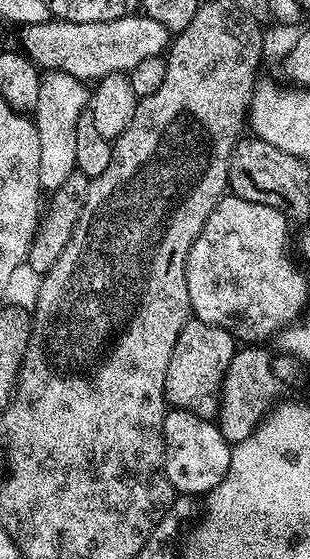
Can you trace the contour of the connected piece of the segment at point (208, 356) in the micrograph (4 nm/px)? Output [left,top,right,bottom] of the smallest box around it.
[165,320,237,418]

